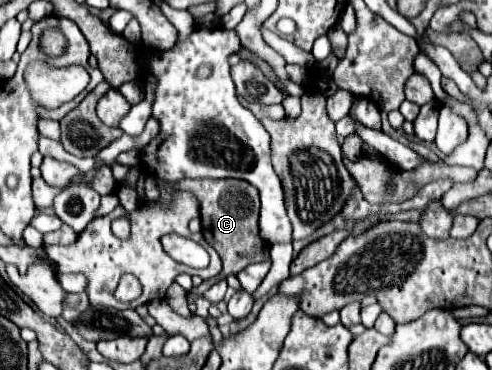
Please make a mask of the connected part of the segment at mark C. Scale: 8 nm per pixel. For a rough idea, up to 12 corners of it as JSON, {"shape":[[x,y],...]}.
{"shape":[[181,179],[201,203],[217,279],[269,259],[259,191],[241,179]]}

